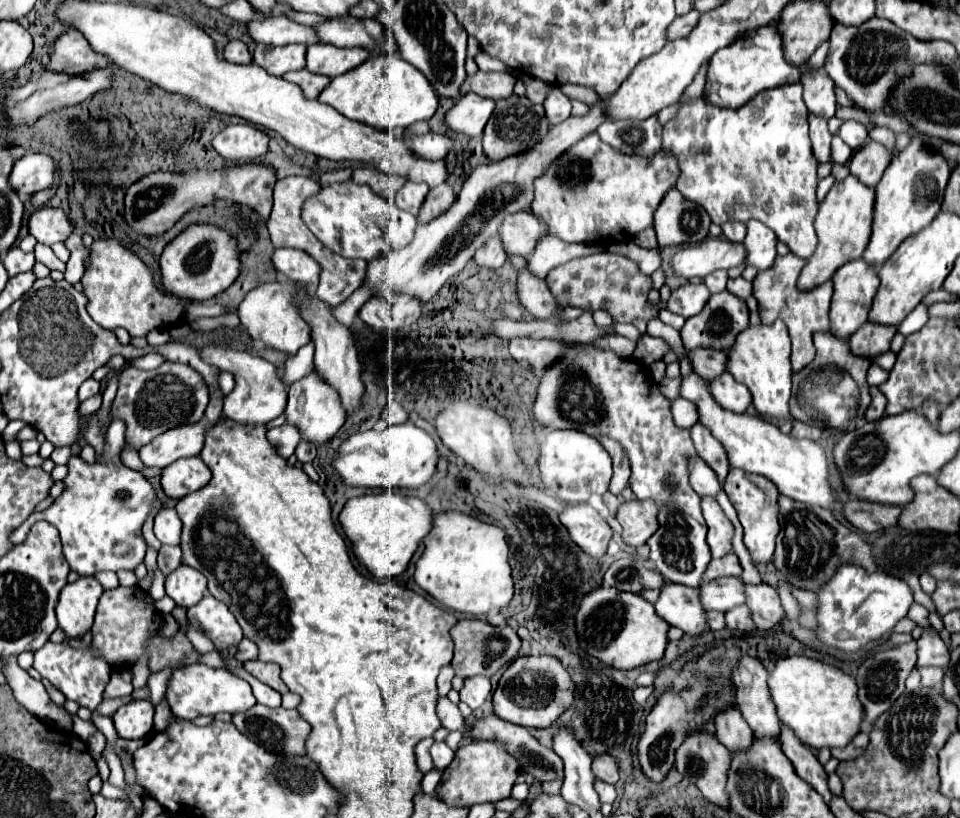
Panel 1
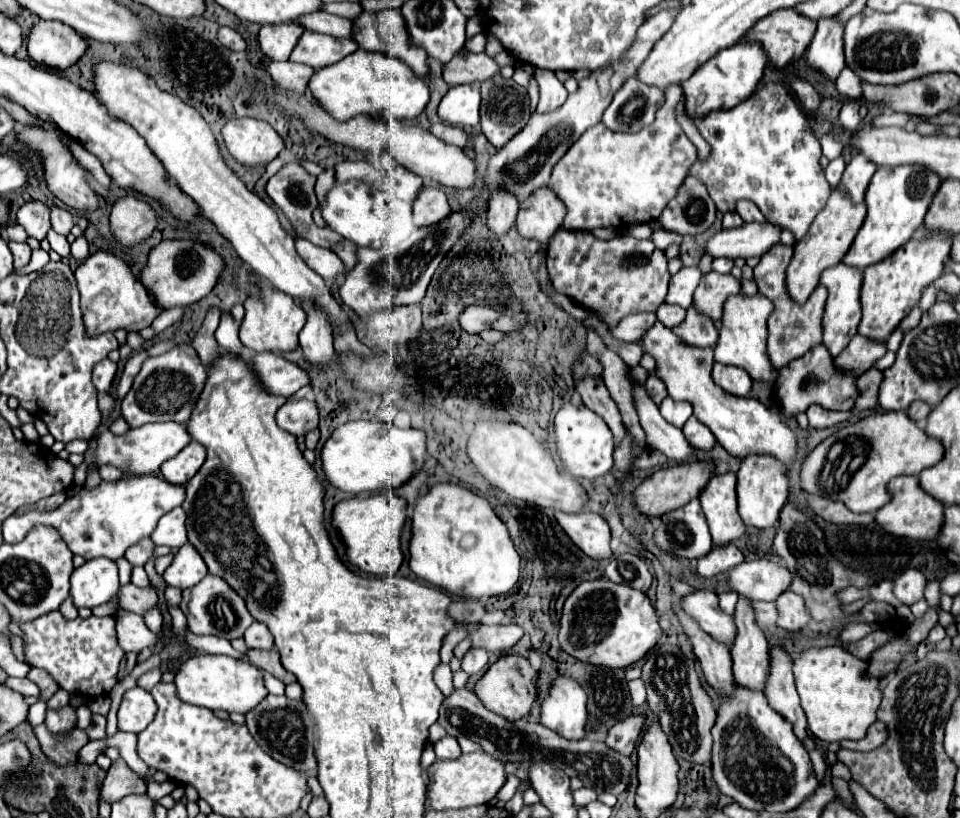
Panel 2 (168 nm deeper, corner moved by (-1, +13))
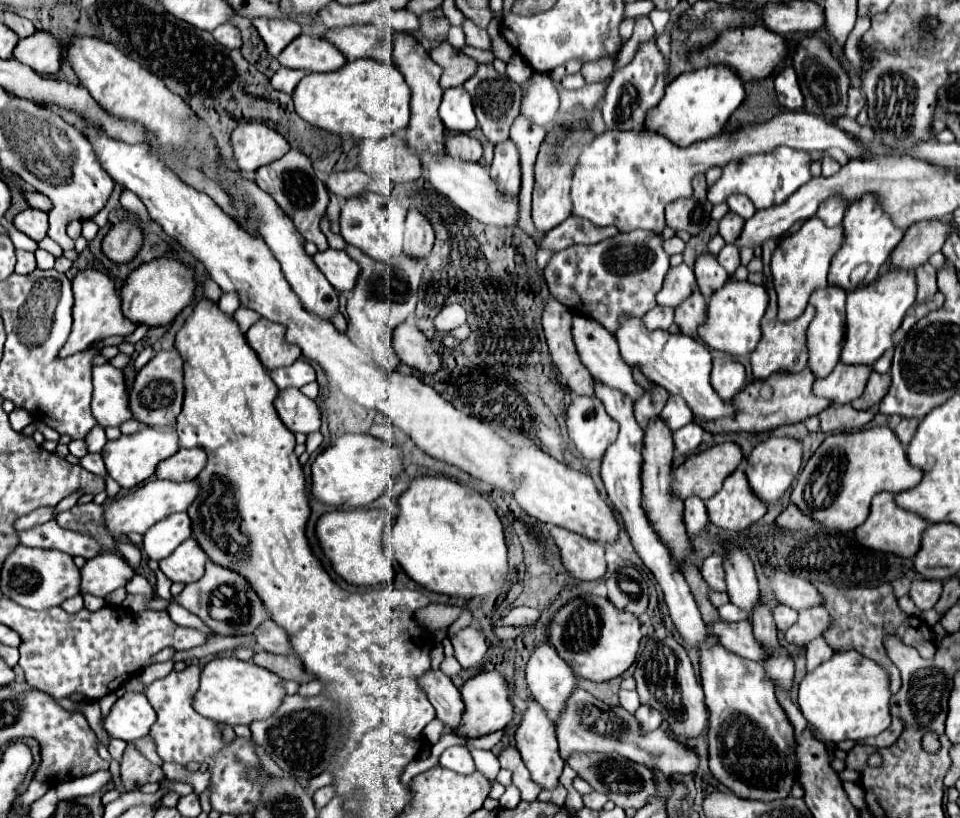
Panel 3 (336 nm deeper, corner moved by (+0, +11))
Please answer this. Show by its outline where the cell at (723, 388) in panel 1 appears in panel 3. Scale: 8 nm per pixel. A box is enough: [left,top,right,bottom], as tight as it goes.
[712,357,746,401]

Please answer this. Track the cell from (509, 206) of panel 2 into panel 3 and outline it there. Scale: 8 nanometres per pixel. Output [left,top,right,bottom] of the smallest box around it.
[490,139,520,195]

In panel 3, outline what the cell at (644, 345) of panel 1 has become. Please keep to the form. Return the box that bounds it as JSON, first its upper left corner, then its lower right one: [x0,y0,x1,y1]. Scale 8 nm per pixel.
[676,287,706,335]

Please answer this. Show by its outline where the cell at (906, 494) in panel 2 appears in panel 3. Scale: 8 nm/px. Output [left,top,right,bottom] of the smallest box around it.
[854,493,928,557]

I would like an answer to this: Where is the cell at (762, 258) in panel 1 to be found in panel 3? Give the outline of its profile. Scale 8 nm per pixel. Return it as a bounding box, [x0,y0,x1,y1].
[726,195,756,219]

